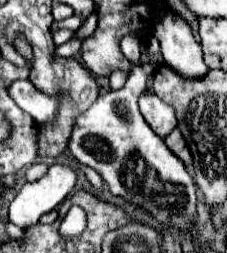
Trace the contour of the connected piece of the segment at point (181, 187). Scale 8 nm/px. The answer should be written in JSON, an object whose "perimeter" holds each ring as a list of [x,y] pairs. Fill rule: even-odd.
{"perimeter":[[[151,63],[133,65],[123,89],[99,95],[87,111],[79,113],[69,139],[69,151],[77,161],[93,167],[107,181],[113,195],[141,205],[161,225],[185,231],[193,227],[193,215],[197,213],[197,187],[181,159],[147,125],[137,105],[153,69]]]}

